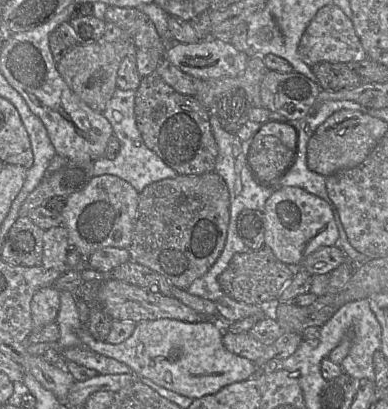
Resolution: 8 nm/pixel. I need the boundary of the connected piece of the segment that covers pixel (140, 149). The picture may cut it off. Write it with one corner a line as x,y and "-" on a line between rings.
117,88
102,112
104,117
110,122
114,136
120,142
120,151
117,157
109,160
101,157
94,162
93,175
104,174
115,175
129,184
140,193
148,185
167,178
175,178
178,174
144,143
141,133
136,125
134,113
136,90
122,90

